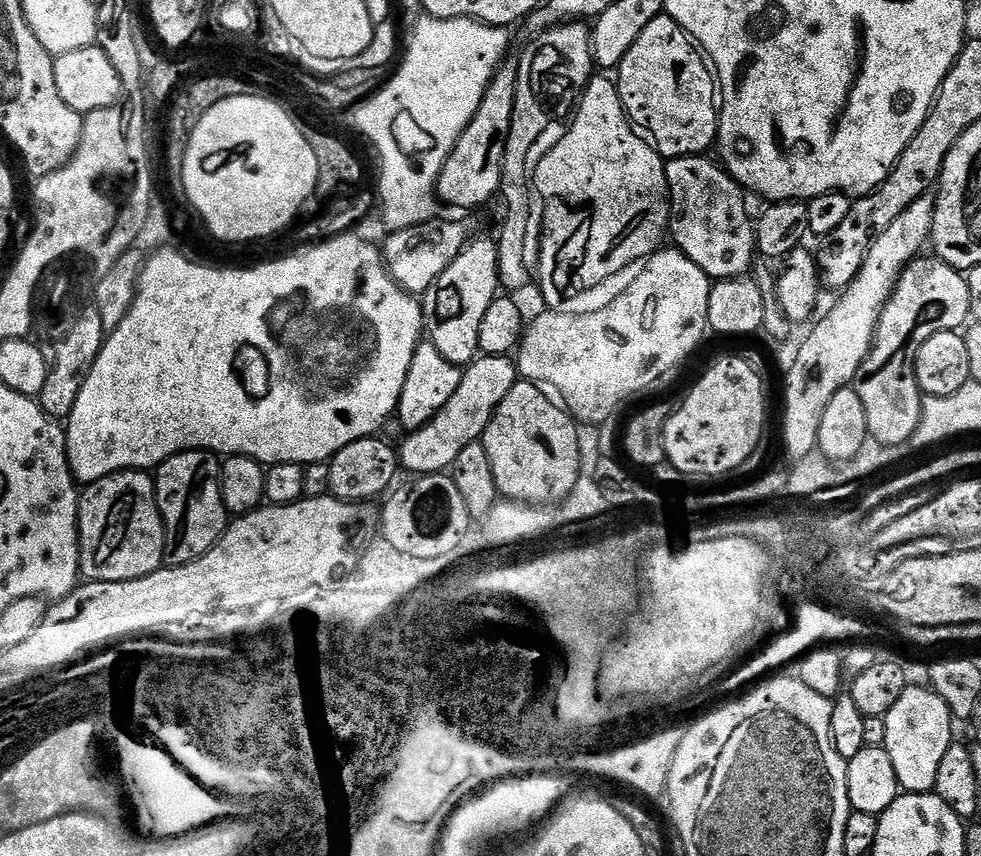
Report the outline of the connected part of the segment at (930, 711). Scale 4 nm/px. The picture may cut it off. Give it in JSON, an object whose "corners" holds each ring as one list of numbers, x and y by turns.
{"corners":[[923,687,904,688,902,698,898,698,898,702,894,702,894,706,890,706,883,716,886,726,883,748,890,754,890,762,894,762,894,774,898,774,898,782,904,792,933,791,938,778,938,765,954,742,952,711,931,687]]}

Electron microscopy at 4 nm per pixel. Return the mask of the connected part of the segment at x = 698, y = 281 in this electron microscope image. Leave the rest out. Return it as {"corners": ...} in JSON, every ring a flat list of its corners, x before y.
{"corners":[[675,246,653,252,644,266,644,273,617,300,597,312,575,316,572,312,560,312,564,310,544,310,548,312,525,327,520,347,514,353,517,373,525,381,551,389,581,424,603,425,603,420,610,419,623,400,646,391,671,368,678,367,703,342,704,332,709,331,708,299,713,281,707,274]]}

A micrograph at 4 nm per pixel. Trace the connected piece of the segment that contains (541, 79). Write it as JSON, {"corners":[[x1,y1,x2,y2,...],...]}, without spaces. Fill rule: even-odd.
{"corners":[[569,22,566,24,558,24,555,28,548,28,542,34,542,38,532,38,528,45,524,48,524,53,518,56,518,78,516,79,516,93,514,94,514,110,512,111,512,121,510,122,510,132,506,138,506,146,504,147,504,160,500,163,500,190,499,195,504,196,504,208,508,213,504,216,504,221,500,224,500,236,495,237,496,253,498,254,498,274,500,275,500,283,505,289,508,288,524,288,528,284,528,272,530,276,530,260,528,264,528,196,530,197,530,169,541,160,544,155,564,136,564,130,569,123,570,117,573,115,574,109,578,103,578,97,583,93,584,87,588,85,588,81,593,79,594,65,592,62,592,46,590,40,590,28,584,22]]}

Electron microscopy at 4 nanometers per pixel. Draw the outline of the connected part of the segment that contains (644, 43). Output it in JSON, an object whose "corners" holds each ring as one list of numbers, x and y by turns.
{"corners":[[661,14,658,18,654,18,654,22,650,22,650,26,646,26,646,30,642,30,642,34,638,34,638,42,634,42,634,46,630,46,630,50,626,54,626,58,622,58,618,75,615,77,614,83,616,89,620,91,622,98,622,106,624,113,628,115,629,120,641,133,646,134,647,139,654,145,656,153,665,158,675,158,678,156,700,156,708,147,715,145,718,140,718,85,714,79,713,73,710,71,709,65,706,63,705,57,702,55,699,47,694,43,691,36,685,32,682,26,678,26,678,22,671,20,667,14]]}

